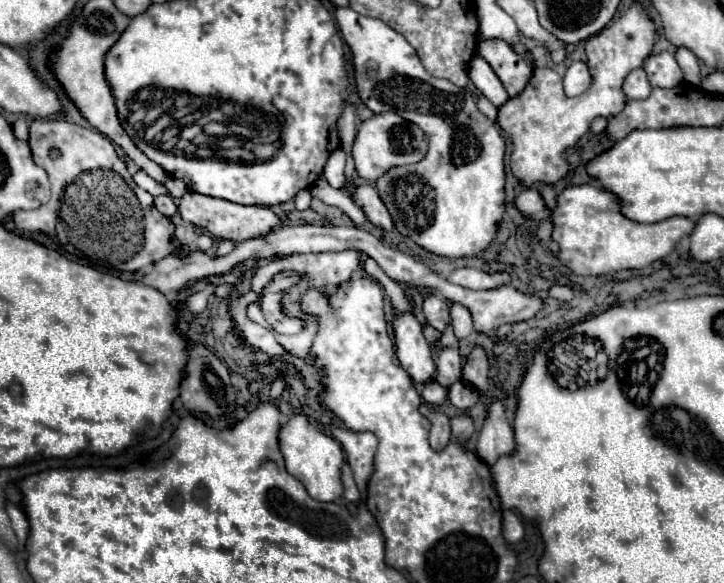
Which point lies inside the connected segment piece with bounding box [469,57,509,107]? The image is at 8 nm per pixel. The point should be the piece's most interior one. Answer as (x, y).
(482, 75)

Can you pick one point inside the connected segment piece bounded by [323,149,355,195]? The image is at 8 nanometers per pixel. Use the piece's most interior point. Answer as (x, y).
(334, 172)

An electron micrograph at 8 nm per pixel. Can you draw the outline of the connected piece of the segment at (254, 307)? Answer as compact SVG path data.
M257 299L255 303L251 303L251 305L249 305L247 315L249 315L249 319L251 319L251 321L255 321L255 323L259 323L259 325L263 325L263 327L267 327L267 329L269 329L269 323L267 323L267 321L265 321L265 317L263 317L261 305L259 305L259 299Z

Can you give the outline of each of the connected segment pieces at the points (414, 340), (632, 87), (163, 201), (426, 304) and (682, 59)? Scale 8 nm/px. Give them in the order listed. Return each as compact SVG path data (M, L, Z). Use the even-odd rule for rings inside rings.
M413 313L395 315L393 319L397 359L415 385L429 383L435 373L431 349L423 337L423 329Z
M635 69L627 75L623 83L623 91L627 99L647 99L651 93L651 85L647 79L647 73L643 69Z
M157 195L155 197L155 207L165 215L165 217L173 217L177 213L177 207L173 203L173 197L171 195Z
M429 295L425 297L423 301L423 313L425 313L425 319L431 327L443 331L449 323L451 323L451 315L449 315L449 307L445 303L445 299L437 297L437 295Z
M679 47L675 53L675 59L679 67L685 73L685 81L693 83L695 87L701 87L701 71L699 71L699 59L685 47Z

